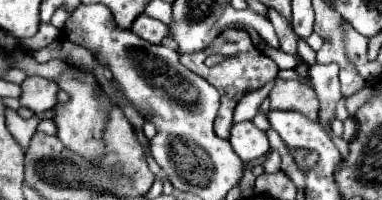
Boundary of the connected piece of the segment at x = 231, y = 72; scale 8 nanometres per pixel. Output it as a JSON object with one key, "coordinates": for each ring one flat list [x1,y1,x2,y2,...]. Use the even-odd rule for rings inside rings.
{"coordinates":[[226,29,220,37,216,37,216,41,210,45,210,49,204,49,202,53,192,53,192,55,184,55,184,67,188,67,192,73,204,77,210,85,214,85,218,89,218,93,222,95,220,99,220,109,218,109,218,117,214,121,214,131,218,137,228,139,230,135,230,127,232,127,232,111,236,107,236,103,248,93,248,91,256,91,262,85,270,83,276,79,276,73,280,71,278,65,266,57,262,51,258,51,248,35,248,31,244,29],[210,55,224,55,226,61,208,67,206,65,206,57]]}

